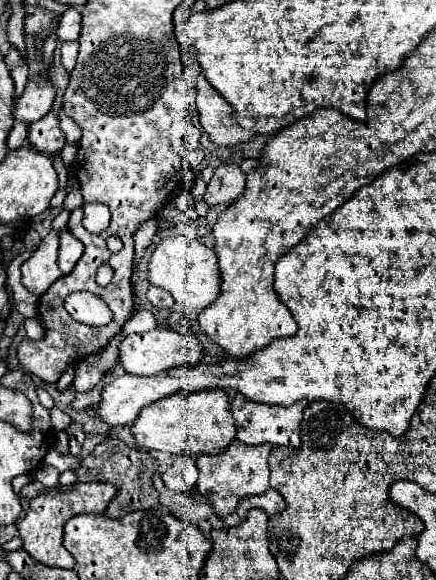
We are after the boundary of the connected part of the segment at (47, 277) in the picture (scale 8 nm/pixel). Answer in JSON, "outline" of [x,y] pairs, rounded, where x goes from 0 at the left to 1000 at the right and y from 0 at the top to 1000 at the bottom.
{"outline":[[[119,397],[96,414],[87,431],[50,455],[50,490],[64,503],[96,510],[119,486],[128,486],[138,476],[147,476],[128,455],[133,441],[133,403],[142,397]]]}

